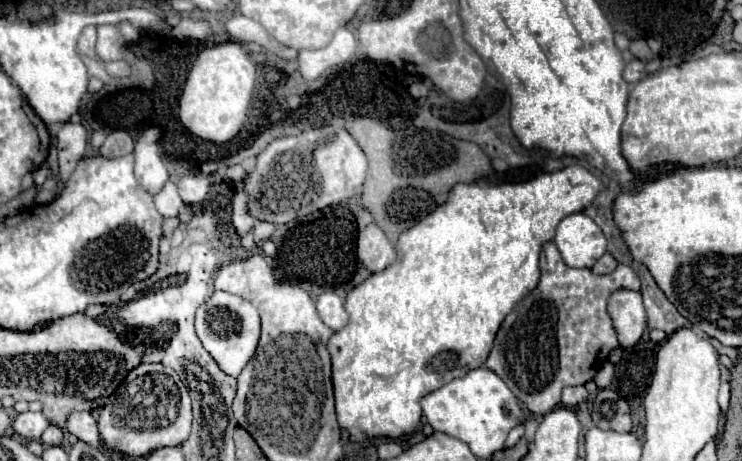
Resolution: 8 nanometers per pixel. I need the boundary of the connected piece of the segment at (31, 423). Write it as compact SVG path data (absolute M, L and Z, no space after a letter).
M24 412L18 414L12 422L14 434L22 436L24 440L40 440L42 432L48 428L48 420L44 418L42 412Z

